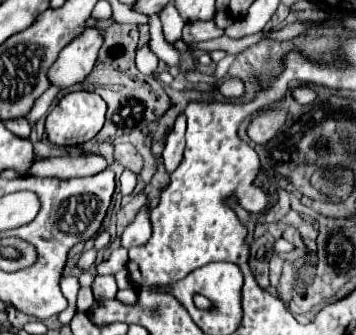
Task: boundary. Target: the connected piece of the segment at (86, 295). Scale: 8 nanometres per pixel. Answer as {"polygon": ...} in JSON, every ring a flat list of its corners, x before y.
{"polygon":[[82,287,77,296,77,312,87,312,95,304,91,287]]}

